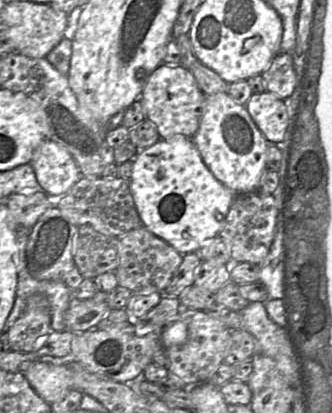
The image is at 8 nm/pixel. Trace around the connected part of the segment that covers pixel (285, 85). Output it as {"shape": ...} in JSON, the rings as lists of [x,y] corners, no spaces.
{"shape":[[[279,52],[262,73],[262,78],[266,91],[284,100],[291,95],[295,88],[295,75],[292,57],[285,52]]]}

